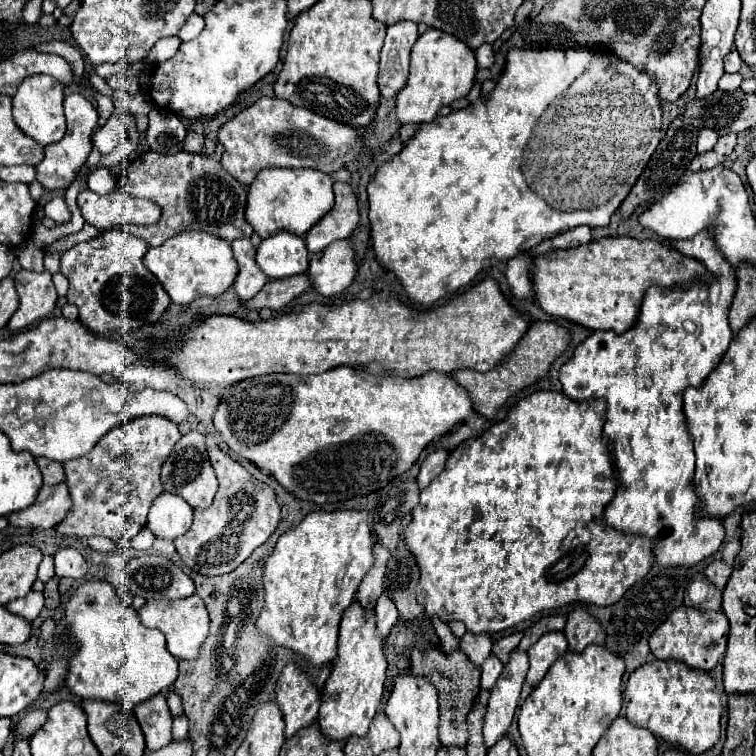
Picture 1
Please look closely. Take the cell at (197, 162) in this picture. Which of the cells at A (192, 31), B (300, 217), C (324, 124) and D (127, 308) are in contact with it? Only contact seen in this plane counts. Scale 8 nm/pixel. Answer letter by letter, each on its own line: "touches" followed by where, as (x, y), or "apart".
A: apart
B: touches (244, 211)
C: touches (232, 176)
D: touches (135, 235)

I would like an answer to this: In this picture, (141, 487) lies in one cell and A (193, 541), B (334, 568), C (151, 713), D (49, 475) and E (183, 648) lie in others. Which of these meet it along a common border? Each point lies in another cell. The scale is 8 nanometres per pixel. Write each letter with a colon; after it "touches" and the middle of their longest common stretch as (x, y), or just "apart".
A: apart
B: apart
C: apart
D: touches (63, 471)
E: apart

